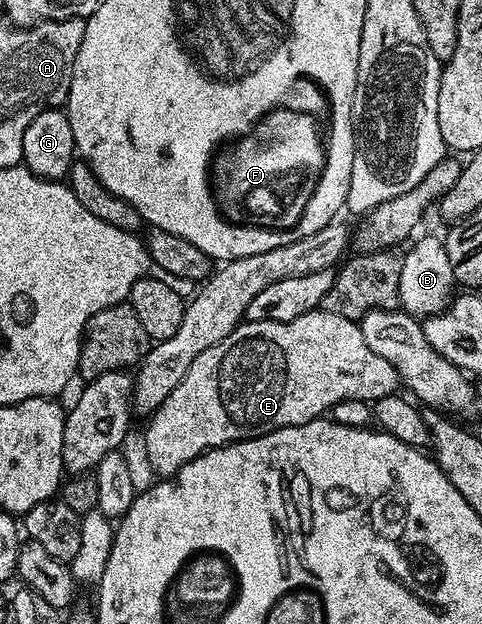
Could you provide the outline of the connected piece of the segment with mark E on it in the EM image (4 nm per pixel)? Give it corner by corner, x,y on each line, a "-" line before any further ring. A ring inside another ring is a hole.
317,309
302,317
294,317
294,321
289,323
270,321
269,319
266,321
241,321
229,335
222,337
222,341
218,341
218,345
210,345
210,349
206,349
206,353
198,353
198,357
194,357
190,369
186,369
186,377
182,377
182,381
178,381
174,393
170,393
170,397
166,397
166,401
162,401
160,408
147,420
148,428
144,431
144,451
148,454
149,465
160,474
157,476
171,477
177,475
186,464
197,459
204,451
213,451
215,447
224,447
227,443
236,443
240,439
253,439
278,429
306,425
310,421
321,418
325,413
331,412
332,407
338,405
338,401
361,399
375,404
377,399
397,394
401,387
398,369
394,369
394,365
390,365
390,361
378,357
378,353
374,353
374,349
370,349
370,345
366,345
366,337
362,337
362,329
357,320
338,317
338,313
326,313
322,309

